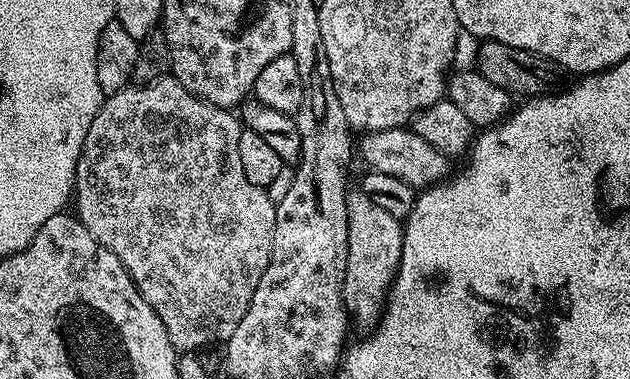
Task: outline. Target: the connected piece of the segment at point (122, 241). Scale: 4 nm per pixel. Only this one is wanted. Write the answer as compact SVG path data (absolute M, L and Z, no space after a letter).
M166 77L154 83L130 85L119 93L108 96L102 103L95 121L91 121L91 129L87 129L87 141L83 141L83 153L77 162L77 185L75 188L75 214L77 220L127 269L127 273L135 281L143 301L159 313L163 325L167 329L167 337L171 337L174 347L181 353L197 353L200 347L209 347L212 343L223 345L235 333L239 321L243 321L243 313L247 313L247 305L251 305L251 297L255 297L255 289L259 285L259 277L263 277L263 269L267 269L267 261L271 257L271 237L275 229L275 209L277 204L271 201L268 190L251 185L243 174L243 161L239 158L239 137L243 124L232 110L216 107L199 97L195 97L177 79Z

